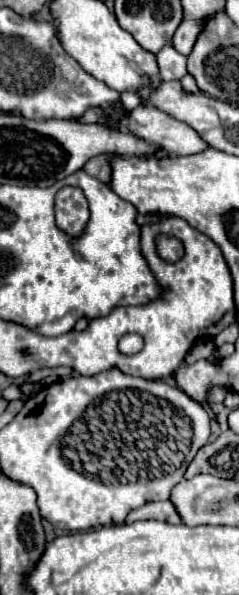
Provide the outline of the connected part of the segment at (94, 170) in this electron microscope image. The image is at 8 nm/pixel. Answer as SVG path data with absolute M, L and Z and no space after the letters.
M100 154L98 158L90 158L90 162L86 162L86 166L82 170L86 174L98 178L106 186L110 186L110 158L114 158L114 156L116 154Z

